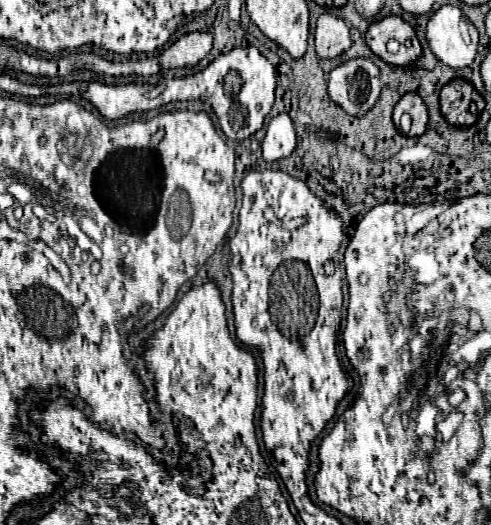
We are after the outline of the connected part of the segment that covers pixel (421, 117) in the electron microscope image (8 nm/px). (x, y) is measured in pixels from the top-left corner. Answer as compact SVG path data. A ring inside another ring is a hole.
M409 91L409 93L401 95L401 99L397 101L395 111L393 111L393 121L395 121L395 125L399 125L399 117L401 117L403 113L409 113L411 119L413 119L409 135L411 135L411 137L423 135L425 129L427 129L427 121L429 121L429 119L427 119L427 107L425 107L423 99L421 99L417 93Z

